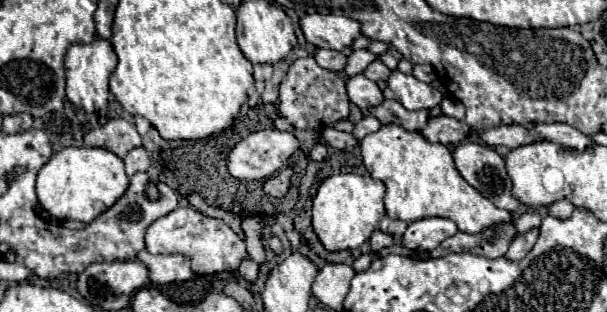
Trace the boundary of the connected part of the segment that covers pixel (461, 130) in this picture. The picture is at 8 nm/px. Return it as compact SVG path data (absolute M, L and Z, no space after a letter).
M436 116L436 118L428 118L426 126L420 130L420 134L428 140L428 142L440 142L440 144L454 144L460 142L468 136L468 126L456 118L450 116Z

